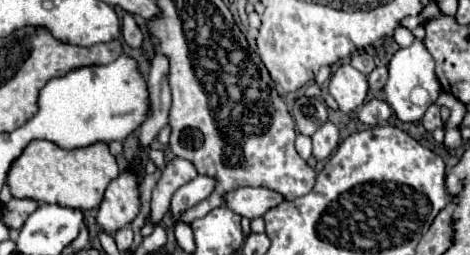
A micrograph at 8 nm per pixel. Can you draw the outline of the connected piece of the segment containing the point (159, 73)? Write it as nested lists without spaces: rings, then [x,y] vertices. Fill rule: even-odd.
[[[157,55],[151,63],[151,73],[147,77],[149,87],[149,115],[145,123],[139,129],[139,141],[141,145],[151,145],[157,137],[159,129],[167,125],[167,113],[171,107],[171,91],[167,83],[167,59]]]

